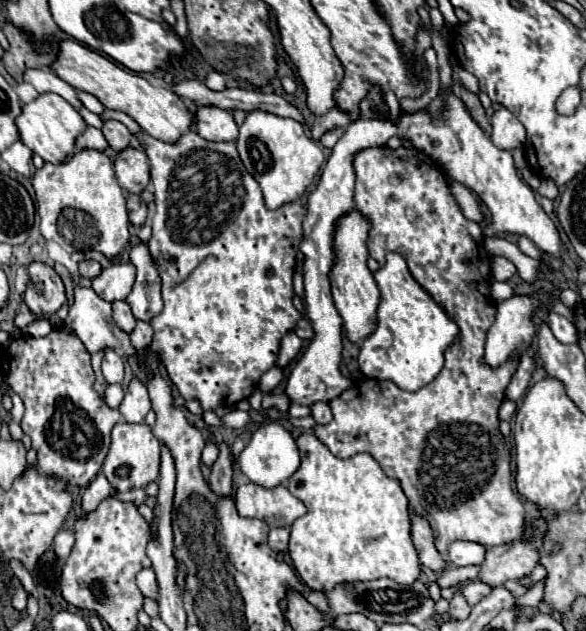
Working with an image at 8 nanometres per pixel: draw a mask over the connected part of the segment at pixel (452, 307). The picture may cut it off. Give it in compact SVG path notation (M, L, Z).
M369 147L369 149L361 149L355 153L353 157L353 169L355 169L355 175L357 175L357 181L355 181L355 209L359 209L359 213L363 217L367 217L371 221L371 229L369 229L369 235L367 235L367 251L369 255L379 263L380 266L384 265L386 261L386 254L389 252L399 253L407 259L409 267L411 267L411 273L413 277L431 293L431 297L441 303L445 307L445 311L453 317L453 321L459 325L461 329L461 335L459 339L455 341L455 345L451 349L445 351L445 365L441 369L441 373L433 379L433 383L429 383L427 387L415 391L415 393L408 393L407 391L399 389L395 383L391 381L379 381L379 379L365 379L361 383L355 383L351 387L351 391L345 391L343 395L339 395L339 399L333 399L329 405L331 405L331 411L333 411L333 421L329 425L317 425L315 427L315 435L321 443L325 443L329 447L329 451L337 457L353 457L357 453L363 453L367 451L369 455L373 455L377 459L377 463L383 467L383 471L387 471L387 475L395 477L401 481L401 487L405 491L405 495L409 497L409 505L413 507L413 511L421 517L425 517L429 523L431 523L431 529L433 529L433 535L435 535L435 545L437 545L437 551L447 557L447 547L453 543L453 541L473 541L473 543L479 543L483 547L495 547L495 545L509 545L513 541L521 541L525 539L527 531L529 531L529 525L525 521L525 507L521 503L519 497L515 497L513 489L511 489L511 457L509 457L509 451L505 447L505 439L503 435L499 433L499 405L503 403L505 399L505 387L507 383L511 381L511 375L515 373L515 367L519 363L519 359L509 359L507 363L503 363L503 367L499 367L499 371L491 371L491 367L483 367L483 347L485 347L485 335L487 335L487 329L493 325L495 321L495 305L491 301L491 291L489 291L489 285L491 285L491 257L489 253L485 251L483 247L483 235L481 235L481 227L477 223L471 223L463 217L457 201L453 199L451 191L449 191L449 185L443 177L443 173L439 171L437 165L433 165L433 161L423 155L421 151L417 149L405 149L405 147L399 147L399 149L387 149L387 147Z

